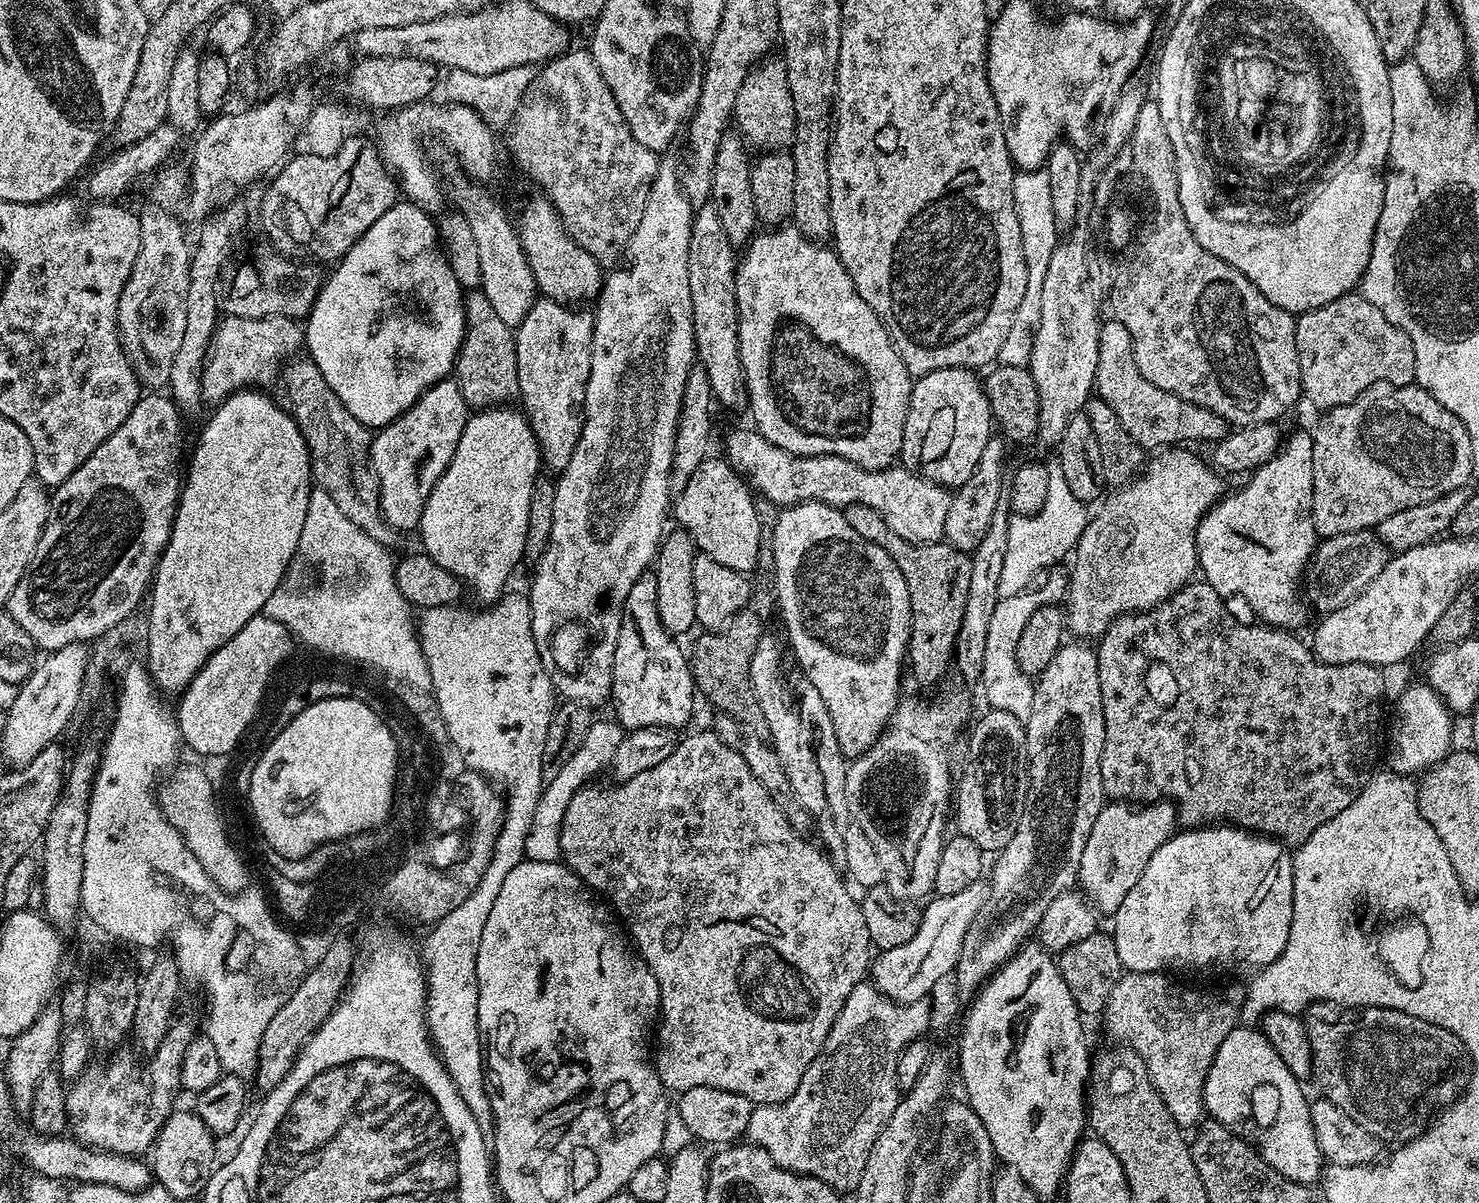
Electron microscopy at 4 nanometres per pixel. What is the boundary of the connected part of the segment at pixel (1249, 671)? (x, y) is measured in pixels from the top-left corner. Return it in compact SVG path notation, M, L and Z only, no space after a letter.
M1178 598L1169 600L1163 600L1156 608L1150 608L1147 612L1130 612L1117 618L1108 625L1108 629L1104 632L1104 635L1099 637L1098 647L1096 648L1096 665L1098 666L1098 682L1102 686L1102 710L1104 711L1104 725L1106 726L1106 738L1104 739L1104 745L1102 746L1102 786L1104 787L1105 797L1111 798L1116 802L1151 802L1154 800L1171 800L1176 806L1176 814L1179 823L1183 825L1185 829L1191 830L1194 828L1203 828L1205 826L1215 825L1217 822L1227 822L1229 825L1237 828L1245 828L1247 832L1254 832L1262 836L1271 836L1273 840L1279 840L1281 844L1285 846L1299 846L1306 842L1306 838L1310 838L1310 834L1314 834L1314 830L1318 830L1318 826L1322 826L1322 822L1330 822L1330 818L1334 818L1334 814L1342 814L1342 810L1346 810L1346 806L1350 806L1350 802L1354 802L1354 798L1358 798L1360 791L1368 785L1368 780L1373 776L1376 764L1376 735L1380 732L1380 715L1384 712L1384 676L1379 667L1374 664L1323 664L1321 660L1316 659L1311 647L1307 643L1304 644L1296 637L1297 633L1292 630L1285 630L1282 628L1274 628L1263 622L1260 622L1260 630L1252 630L1252 632L1244 632L1246 636L1254 636L1254 634L1262 634L1262 636L1270 636L1272 638L1272 644L1262 644L1262 646L1272 646L1276 648L1274 652L1274 662L1272 664L1246 664L1244 658L1238 658L1242 662L1242 666L1206 666L1202 668L1200 666L1200 692L1144 692L1142 686L1148 686L1148 684L1142 684L1140 680L1146 680L1148 676L1148 660L1146 656L1150 656L1150 652L1154 654L1162 654L1164 658L1162 664L1164 666L1172 666L1174 658L1168 658L1168 652L1172 650L1180 650L1182 646L1178 646L1178 634L1176 634L1176 622L1178 622Z

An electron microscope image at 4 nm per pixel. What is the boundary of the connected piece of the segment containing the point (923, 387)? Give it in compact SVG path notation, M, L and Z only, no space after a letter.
M970 368L934 370L919 377L912 386L912 397L900 447L903 467L923 476L925 480L931 480L933 484L942 484L949 490L955 490L966 482L966 478L970 478L970 474L974 474L974 466L978 466L982 450L993 434L992 411L981 377Z

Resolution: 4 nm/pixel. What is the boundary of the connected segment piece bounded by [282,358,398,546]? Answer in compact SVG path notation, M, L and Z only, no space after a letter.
M292 358L283 365L282 383L284 396L289 400L292 417L304 435L304 441L312 463L312 479L315 487L326 490L338 510L354 522L370 538L385 546L392 546L398 539L397 533L389 528L380 515L380 488L376 485L376 475L372 472L370 449L372 446L373 429L367 428L330 390L330 382L318 370L318 366L310 358Z

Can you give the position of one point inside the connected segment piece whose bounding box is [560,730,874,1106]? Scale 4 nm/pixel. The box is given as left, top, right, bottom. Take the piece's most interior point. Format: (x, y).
(755, 943)

